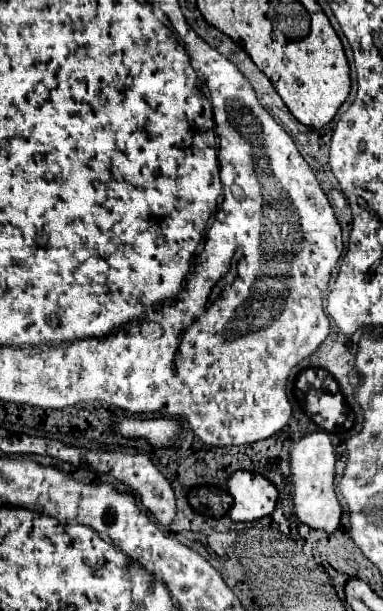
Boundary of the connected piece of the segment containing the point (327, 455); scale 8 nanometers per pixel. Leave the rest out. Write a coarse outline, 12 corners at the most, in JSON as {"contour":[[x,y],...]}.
{"contour":[[312,432],[290,452],[296,516],[336,532],[334,446]]}

